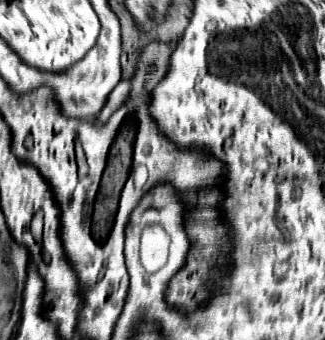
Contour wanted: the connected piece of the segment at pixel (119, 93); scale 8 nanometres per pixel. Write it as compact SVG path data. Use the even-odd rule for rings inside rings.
M119 82L119 86L115 86L115 90L107 96L107 102L105 102L103 110L99 112L99 122L101 122L101 124L107 124L107 120L111 118L111 114L117 112L117 110L127 102L129 88L131 88L129 82Z

